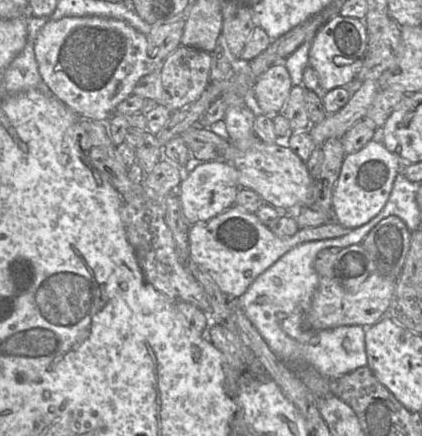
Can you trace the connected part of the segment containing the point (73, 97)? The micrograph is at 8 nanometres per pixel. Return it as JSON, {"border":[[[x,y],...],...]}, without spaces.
{"border":[[[98,16],[64,17],[49,20],[41,28],[35,40],[34,53],[42,81],[59,101],[80,118],[108,122],[117,105],[133,94],[138,80],[161,69],[161,64],[148,56],[147,45],[146,35],[126,21]]]}

